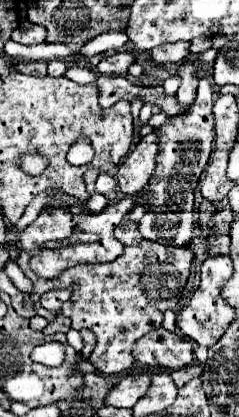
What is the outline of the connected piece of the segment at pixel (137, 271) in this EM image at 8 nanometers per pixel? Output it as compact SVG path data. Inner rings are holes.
M124 219L116 229L114 229L114 237L124 245L124 253L114 259L112 263L80 263L80 265L74 265L74 267L68 267L60 273L60 277L56 279L44 279L44 277L38 277L32 269L30 269L30 257L34 255L34 251L30 253L20 253L20 257L16 259L16 263L20 265L20 269L24 271L24 275L32 281L32 303L34 303L34 309L36 309L36 315L42 315L46 317L48 321L54 321L56 319L56 313L54 311L46 311L40 307L38 299L44 291L48 289L70 289L72 291L72 297L70 301L66 301L60 309L60 313L64 317L68 317L72 321L72 329L90 329L94 331L96 335L96 351L92 351L92 357L88 359L100 373L106 373L106 375L114 375L118 371L126 371L128 367L132 367L134 363L134 355L132 355L132 347L134 343L144 337L146 333L150 333L152 329L158 329L162 325L162 317L164 317L164 311L168 309L176 309L178 307L178 301L182 297L182 289L188 281L188 275L190 275L190 267L192 267L192 251L188 247L172 247L172 245L160 245L160 243L152 243L148 239L144 239L138 231L138 225L134 221L128 221Z

